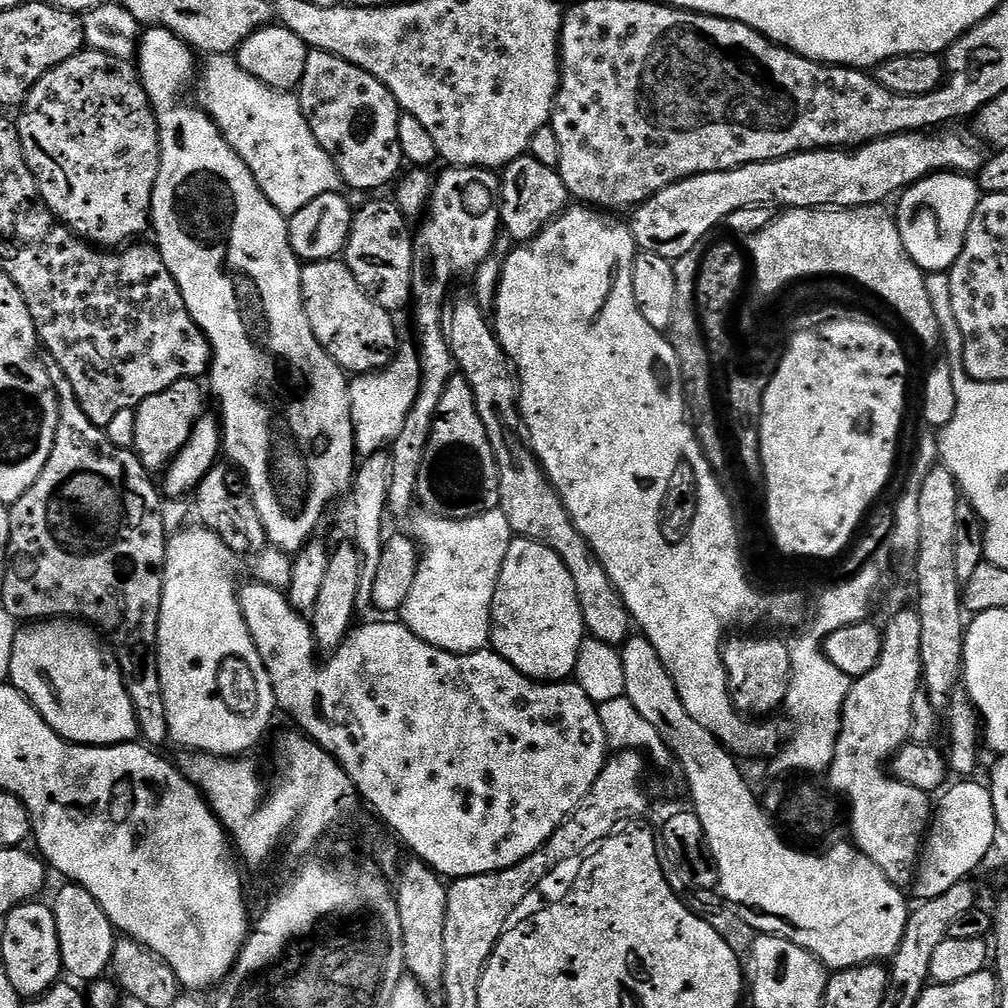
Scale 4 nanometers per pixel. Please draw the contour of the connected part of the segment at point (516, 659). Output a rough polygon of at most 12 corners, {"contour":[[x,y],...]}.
{"contour":[[513,539],[491,647],[564,682],[585,639],[562,558]]}

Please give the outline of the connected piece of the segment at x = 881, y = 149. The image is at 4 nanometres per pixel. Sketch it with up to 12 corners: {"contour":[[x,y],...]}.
{"contour":[[975,131],[904,132],[688,176],[636,205],[673,261],[743,208],[861,208],[976,174]]}

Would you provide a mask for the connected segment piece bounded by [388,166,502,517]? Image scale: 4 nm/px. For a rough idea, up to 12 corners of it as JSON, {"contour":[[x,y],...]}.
{"contour":[[445,167],[412,242],[420,392],[390,445],[404,516],[446,382],[448,287],[492,254],[500,176]]}

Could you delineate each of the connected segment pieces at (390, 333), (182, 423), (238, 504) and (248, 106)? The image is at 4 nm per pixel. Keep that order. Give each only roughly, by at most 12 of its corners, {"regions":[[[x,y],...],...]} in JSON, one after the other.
{"regions":[[[343,259],[305,263],[310,330],[348,374],[398,348],[393,313]],[[179,380],[136,407],[132,448],[163,473],[205,415],[205,389]],[[218,462],[194,493],[199,523],[237,557],[269,547],[248,482]],[[208,56],[195,103],[285,218],[345,187],[291,91]]]}

